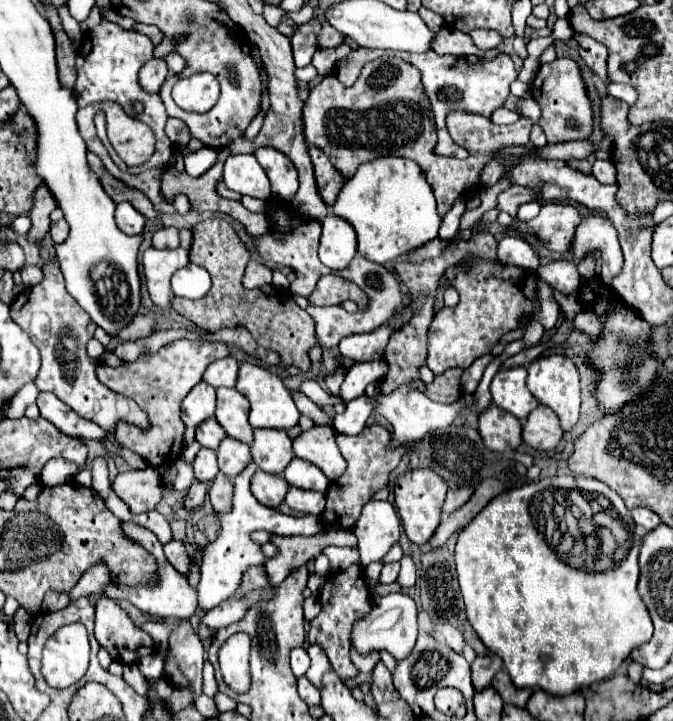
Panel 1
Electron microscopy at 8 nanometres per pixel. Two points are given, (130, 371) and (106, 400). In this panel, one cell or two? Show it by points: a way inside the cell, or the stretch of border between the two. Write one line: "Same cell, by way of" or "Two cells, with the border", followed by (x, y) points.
Two cells, with the border (96, 370), (97, 378), (103, 383), (103, 386), (106, 386), (113, 392), (117, 392), (117, 394), (133, 399), (139, 405)

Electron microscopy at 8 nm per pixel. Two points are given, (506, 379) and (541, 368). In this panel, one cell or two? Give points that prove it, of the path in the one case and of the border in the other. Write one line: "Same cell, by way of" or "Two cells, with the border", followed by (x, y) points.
Two cells, with the border (527, 367), (527, 388), (529, 389), (529, 392), (533, 394), (535, 398), (537, 398), (540, 405)

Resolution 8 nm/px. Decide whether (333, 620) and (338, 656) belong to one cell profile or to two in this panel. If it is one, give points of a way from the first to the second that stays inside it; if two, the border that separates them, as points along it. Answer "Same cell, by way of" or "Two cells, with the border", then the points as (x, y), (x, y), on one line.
Same cell, by way of (333, 629), (335, 656)

